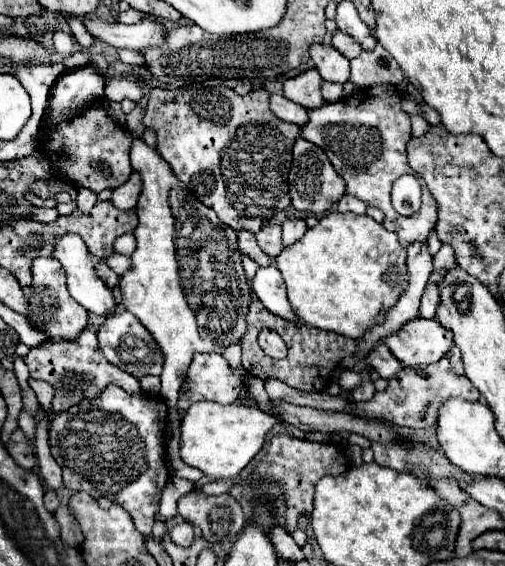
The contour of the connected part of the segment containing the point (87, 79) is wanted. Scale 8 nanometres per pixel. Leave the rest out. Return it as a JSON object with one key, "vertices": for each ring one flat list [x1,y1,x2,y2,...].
{"vertices":[[90,64,66,70,52,84,46,122,58,124,76,116,90,102,104,98,104,86,102,74]]}

